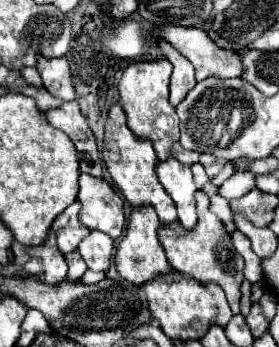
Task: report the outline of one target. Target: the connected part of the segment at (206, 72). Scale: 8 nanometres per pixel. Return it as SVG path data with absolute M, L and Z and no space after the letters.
M157 25L151 29L151 35L171 43L183 57L195 67L197 81L205 77L239 77L243 65L237 53L219 49L203 29L197 27L179 27L179 25Z

